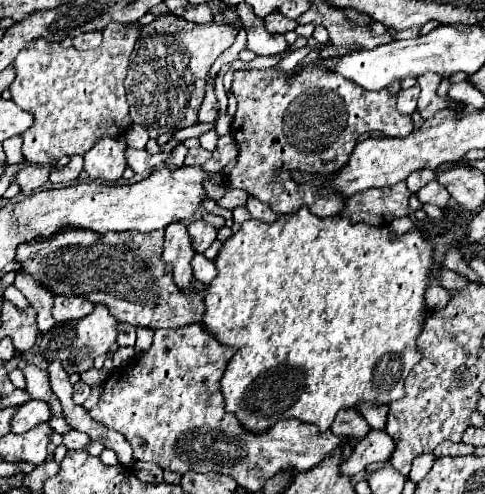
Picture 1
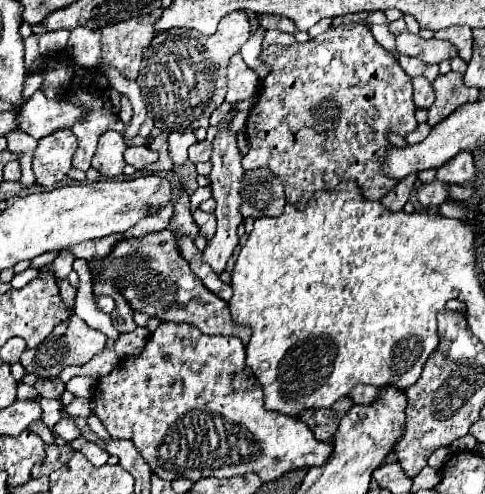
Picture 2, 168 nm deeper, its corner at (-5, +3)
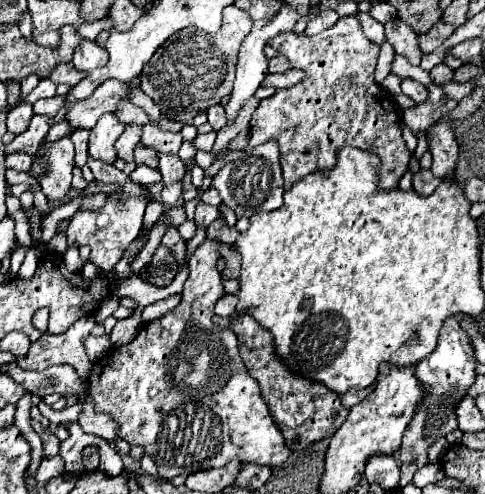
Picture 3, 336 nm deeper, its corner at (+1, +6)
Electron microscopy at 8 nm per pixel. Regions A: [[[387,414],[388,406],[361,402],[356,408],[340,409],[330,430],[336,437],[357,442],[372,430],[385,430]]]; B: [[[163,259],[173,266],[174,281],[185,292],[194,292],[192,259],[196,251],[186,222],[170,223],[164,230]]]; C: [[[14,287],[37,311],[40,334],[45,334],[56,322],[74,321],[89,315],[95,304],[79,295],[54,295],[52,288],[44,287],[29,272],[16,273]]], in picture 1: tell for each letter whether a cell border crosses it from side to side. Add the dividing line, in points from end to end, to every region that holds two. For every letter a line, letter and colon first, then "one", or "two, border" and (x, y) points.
A: two, border (356, 408), (363, 419), (371, 430)
B: one
C: two, border (56, 295), (53, 298), (51, 307), (51, 314), (56, 321)

